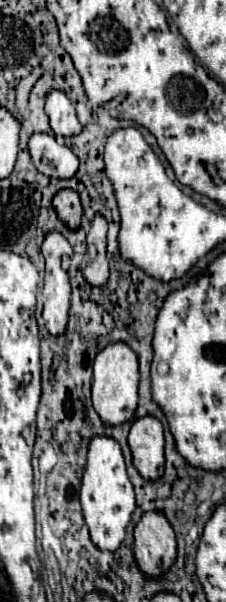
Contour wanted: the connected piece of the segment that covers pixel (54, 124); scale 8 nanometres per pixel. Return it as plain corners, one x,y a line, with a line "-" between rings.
51,90
45,98
45,112
51,120
51,128
57,136
73,136
81,132
81,124
75,114
75,106
61,90

